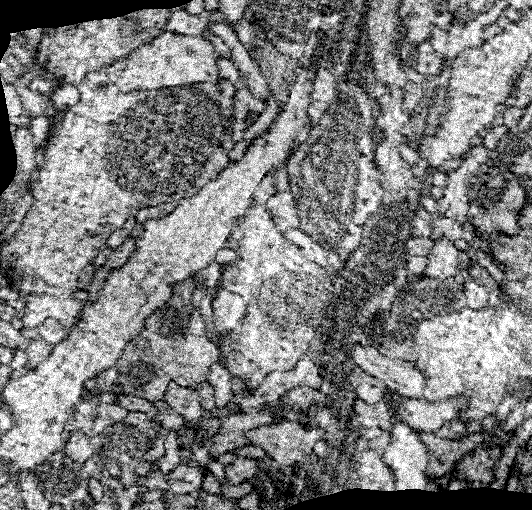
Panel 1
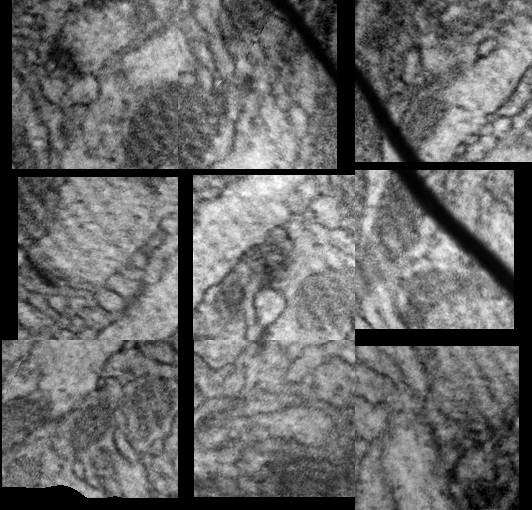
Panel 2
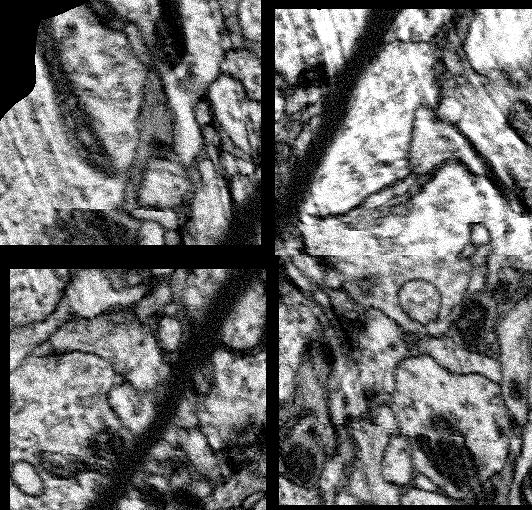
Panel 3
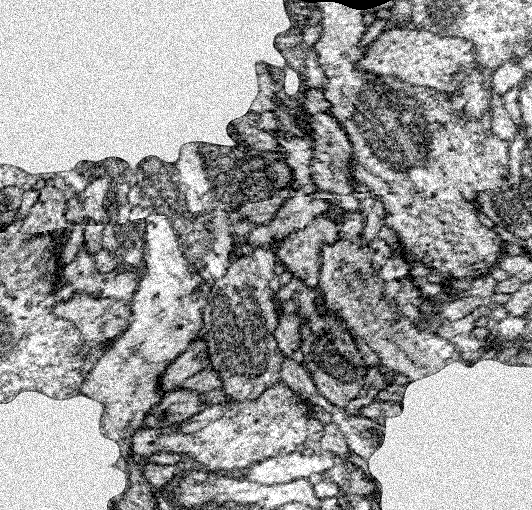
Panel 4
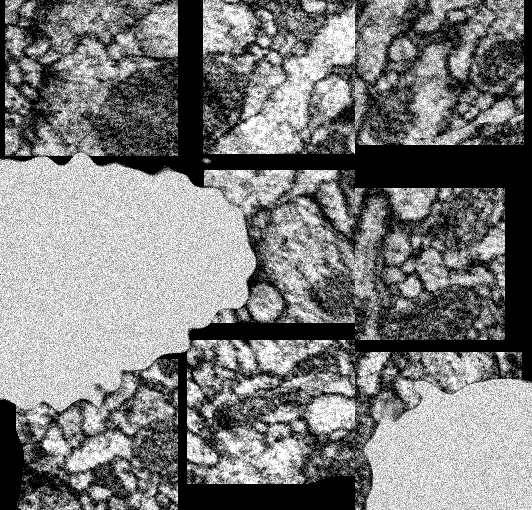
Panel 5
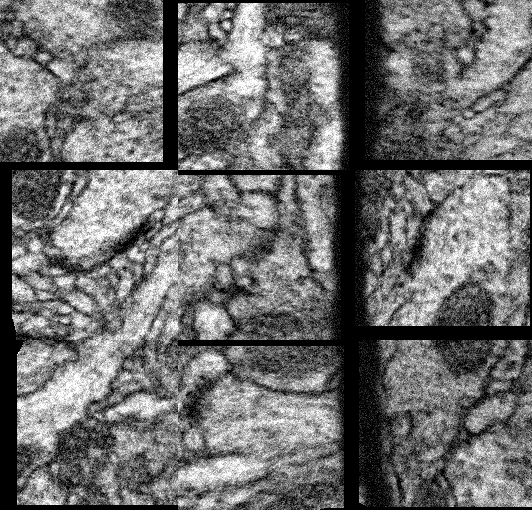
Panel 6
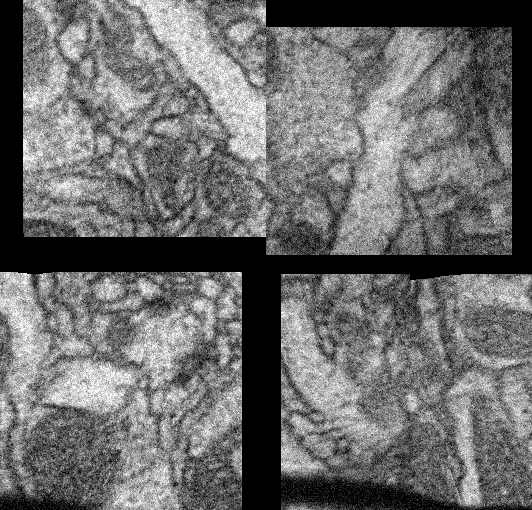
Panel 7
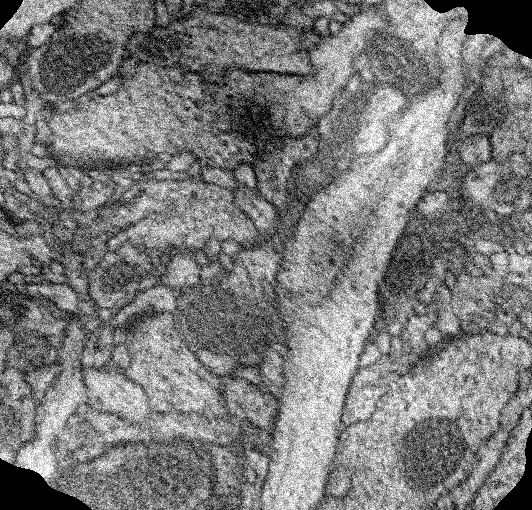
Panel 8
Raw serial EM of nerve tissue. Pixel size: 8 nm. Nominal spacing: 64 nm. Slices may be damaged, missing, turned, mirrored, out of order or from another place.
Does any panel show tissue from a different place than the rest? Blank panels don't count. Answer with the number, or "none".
3

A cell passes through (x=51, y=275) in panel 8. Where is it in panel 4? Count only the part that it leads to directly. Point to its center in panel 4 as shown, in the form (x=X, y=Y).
(x=394, y=393)

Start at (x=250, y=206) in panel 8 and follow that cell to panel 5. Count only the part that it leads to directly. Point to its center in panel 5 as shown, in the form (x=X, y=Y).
(x=334, y=205)

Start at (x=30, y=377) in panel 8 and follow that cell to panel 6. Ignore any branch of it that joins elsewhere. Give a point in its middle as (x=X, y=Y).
(x=169, y=485)

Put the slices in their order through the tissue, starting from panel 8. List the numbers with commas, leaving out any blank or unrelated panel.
8, 6, 4, 7, 2, 1, 5

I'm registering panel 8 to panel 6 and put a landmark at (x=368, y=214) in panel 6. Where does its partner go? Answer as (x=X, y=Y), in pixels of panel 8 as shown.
(x=387, y=301)

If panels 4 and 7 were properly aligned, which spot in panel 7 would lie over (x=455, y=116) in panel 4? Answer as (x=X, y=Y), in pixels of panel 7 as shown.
(x=127, y=446)

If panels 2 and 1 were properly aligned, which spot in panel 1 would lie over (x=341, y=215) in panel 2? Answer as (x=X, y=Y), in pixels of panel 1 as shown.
(x=294, y=215)

